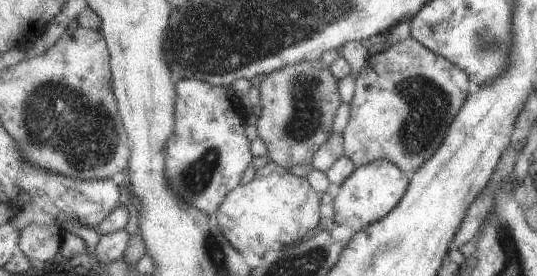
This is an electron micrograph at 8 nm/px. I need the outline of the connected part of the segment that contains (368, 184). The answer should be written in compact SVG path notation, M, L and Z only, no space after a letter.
M374 160L370 164L356 166L354 172L334 190L332 222L352 228L354 234L366 230L366 226L382 220L386 214L390 214L390 210L394 210L394 206L398 206L408 182L410 174L406 174L398 164L388 160Z

